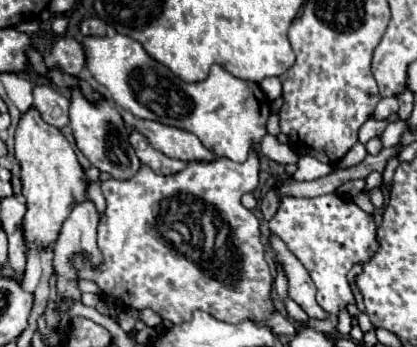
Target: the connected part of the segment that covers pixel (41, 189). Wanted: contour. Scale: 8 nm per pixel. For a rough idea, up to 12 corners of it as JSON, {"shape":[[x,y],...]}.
{"shape":[[36,107],[20,117],[16,159],[26,241],[56,241],[88,181],[62,131]]}

